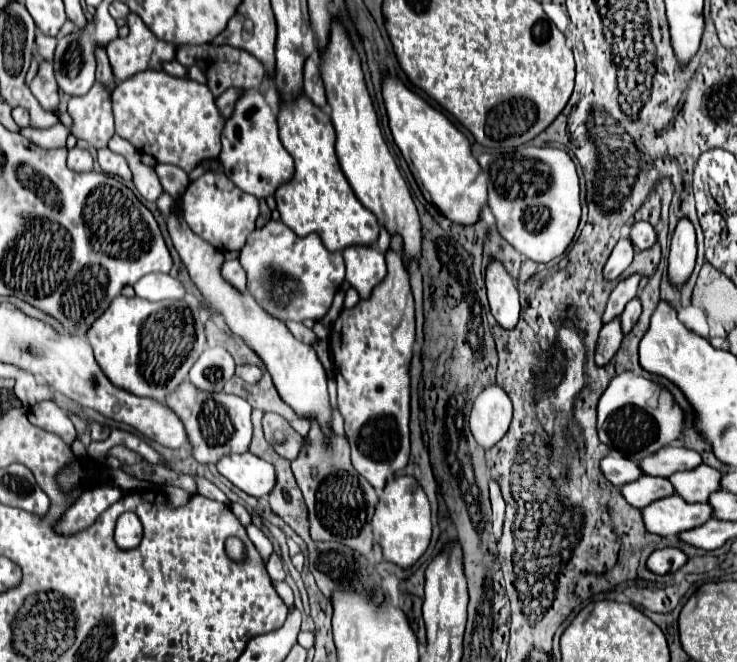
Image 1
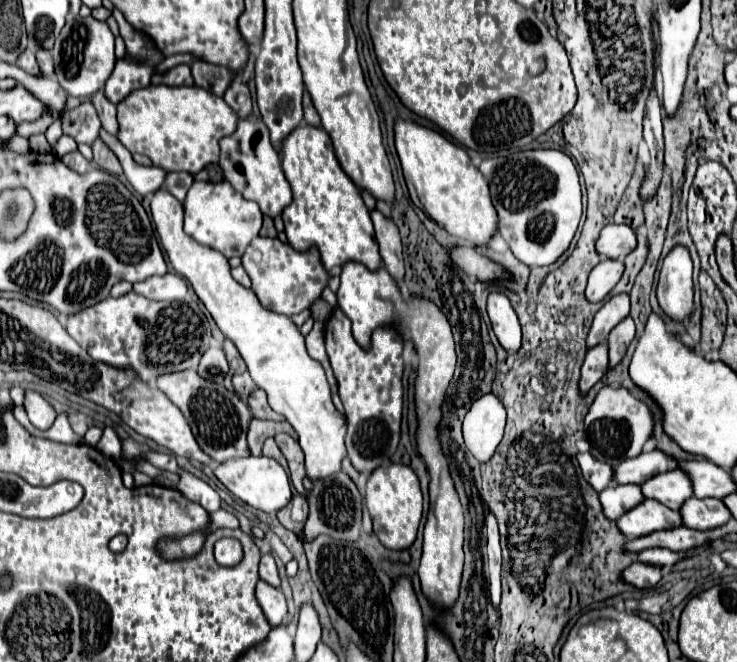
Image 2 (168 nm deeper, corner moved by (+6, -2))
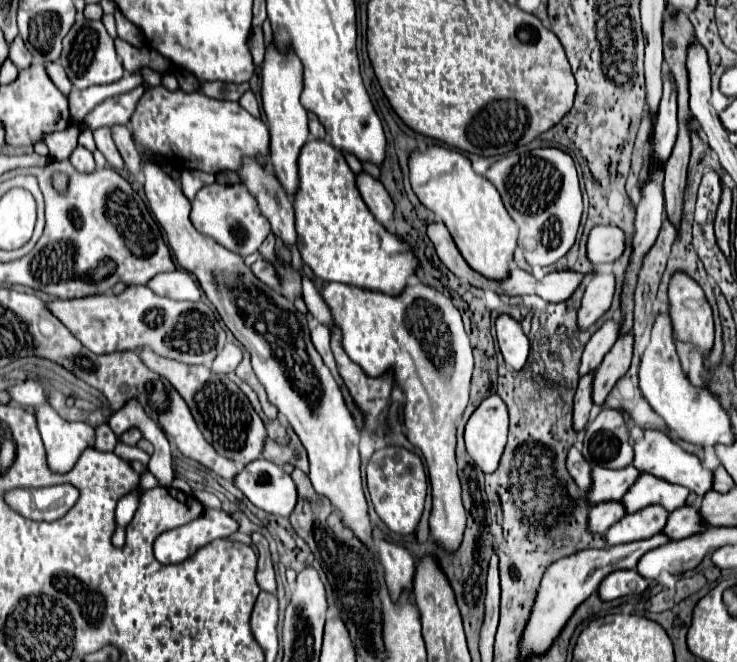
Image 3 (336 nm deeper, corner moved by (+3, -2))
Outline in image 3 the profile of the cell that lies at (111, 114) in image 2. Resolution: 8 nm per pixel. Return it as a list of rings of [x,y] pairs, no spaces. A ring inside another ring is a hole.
[[[116,124],[116,128],[110,128],[112,130],[112,138],[126,162],[126,166],[130,168],[130,172],[136,176],[140,172],[140,154],[134,146],[134,140],[132,140],[132,134],[128,130],[128,126],[122,126],[122,124]]]

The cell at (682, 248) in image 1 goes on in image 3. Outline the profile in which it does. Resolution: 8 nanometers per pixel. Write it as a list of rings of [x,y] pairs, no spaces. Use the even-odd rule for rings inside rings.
[[[678,270],[672,274],[672,278],[668,282],[668,304],[670,304],[672,326],[676,330],[678,340],[696,344],[700,348],[700,352],[706,356],[714,342],[714,324],[712,324],[712,308],[706,302],[702,288],[696,284],[694,278],[690,278],[686,272]]]

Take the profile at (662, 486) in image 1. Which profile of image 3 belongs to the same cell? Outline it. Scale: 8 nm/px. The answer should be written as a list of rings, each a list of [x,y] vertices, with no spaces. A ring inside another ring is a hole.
[[[612,500],[612,502],[604,502],[604,504],[594,504],[590,514],[588,514],[588,524],[592,532],[604,534],[612,524],[616,524],[622,516],[624,516],[624,504]]]

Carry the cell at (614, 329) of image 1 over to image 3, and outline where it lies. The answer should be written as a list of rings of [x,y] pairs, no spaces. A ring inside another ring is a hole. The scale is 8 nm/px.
[[[588,372],[588,376],[582,376],[578,390],[576,390],[576,398],[574,398],[574,428],[576,430],[584,428],[588,414],[594,406],[592,394],[590,394],[592,392],[592,376],[594,376],[594,372]]]

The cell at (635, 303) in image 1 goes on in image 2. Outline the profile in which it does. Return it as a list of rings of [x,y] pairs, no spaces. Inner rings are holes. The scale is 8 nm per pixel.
[[[627,316],[627,318],[625,318],[621,324],[617,324],[617,328],[613,328],[613,332],[609,334],[609,368],[615,368],[615,366],[623,360],[623,356],[625,356],[629,344],[633,342],[633,338],[635,338],[635,324],[633,324],[633,320]]]

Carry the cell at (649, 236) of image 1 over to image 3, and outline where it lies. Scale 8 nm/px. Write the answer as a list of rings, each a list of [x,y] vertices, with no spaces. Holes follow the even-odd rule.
[[[594,226],[588,236],[588,258],[594,264],[616,262],[626,248],[626,234],[618,226]]]

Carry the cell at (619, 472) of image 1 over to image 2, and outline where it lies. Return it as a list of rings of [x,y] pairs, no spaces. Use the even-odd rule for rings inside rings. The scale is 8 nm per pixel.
[[[579,452],[577,462],[581,466],[583,478],[591,484],[595,492],[601,492],[609,486],[609,476],[613,476],[613,468],[609,464],[595,460],[589,452]]]

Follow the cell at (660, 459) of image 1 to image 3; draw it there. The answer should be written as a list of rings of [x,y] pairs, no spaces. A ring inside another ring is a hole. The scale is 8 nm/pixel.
[[[632,464],[628,468],[620,468],[620,470],[608,470],[608,468],[594,466],[592,468],[594,484],[588,494],[588,500],[592,504],[602,502],[602,500],[620,500],[638,476],[642,476],[642,472],[638,468],[634,468]]]

